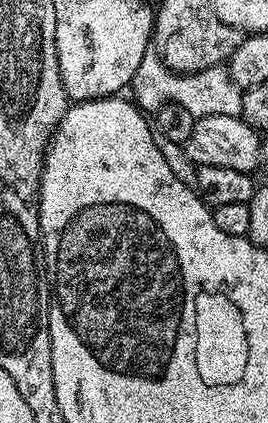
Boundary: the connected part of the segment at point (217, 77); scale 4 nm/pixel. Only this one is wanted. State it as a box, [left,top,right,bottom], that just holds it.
[129,47,242,120]

